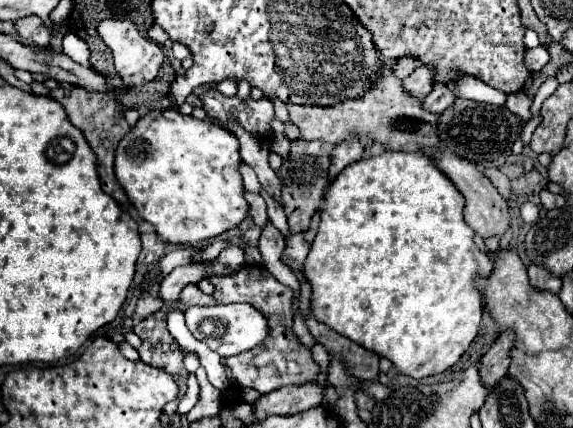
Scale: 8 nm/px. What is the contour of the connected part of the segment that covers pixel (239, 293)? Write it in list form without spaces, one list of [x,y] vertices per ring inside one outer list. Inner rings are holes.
[[[243,247],[245,251],[245,259],[251,265],[245,265],[243,271],[235,273],[235,275],[213,275],[209,281],[215,285],[215,293],[213,297],[217,299],[217,303],[251,303],[255,309],[259,309],[267,321],[269,321],[269,339],[235,357],[227,357],[223,359],[225,367],[227,367],[227,377],[233,383],[239,383],[239,387],[251,387],[257,389],[259,393],[271,393],[283,385],[299,385],[299,383],[307,383],[307,381],[315,381],[319,375],[319,365],[315,363],[311,349],[305,347],[299,337],[293,333],[293,313],[291,313],[291,289],[285,287],[283,283],[279,283],[265,265],[261,265],[261,253],[259,249],[251,249],[251,247]]]

